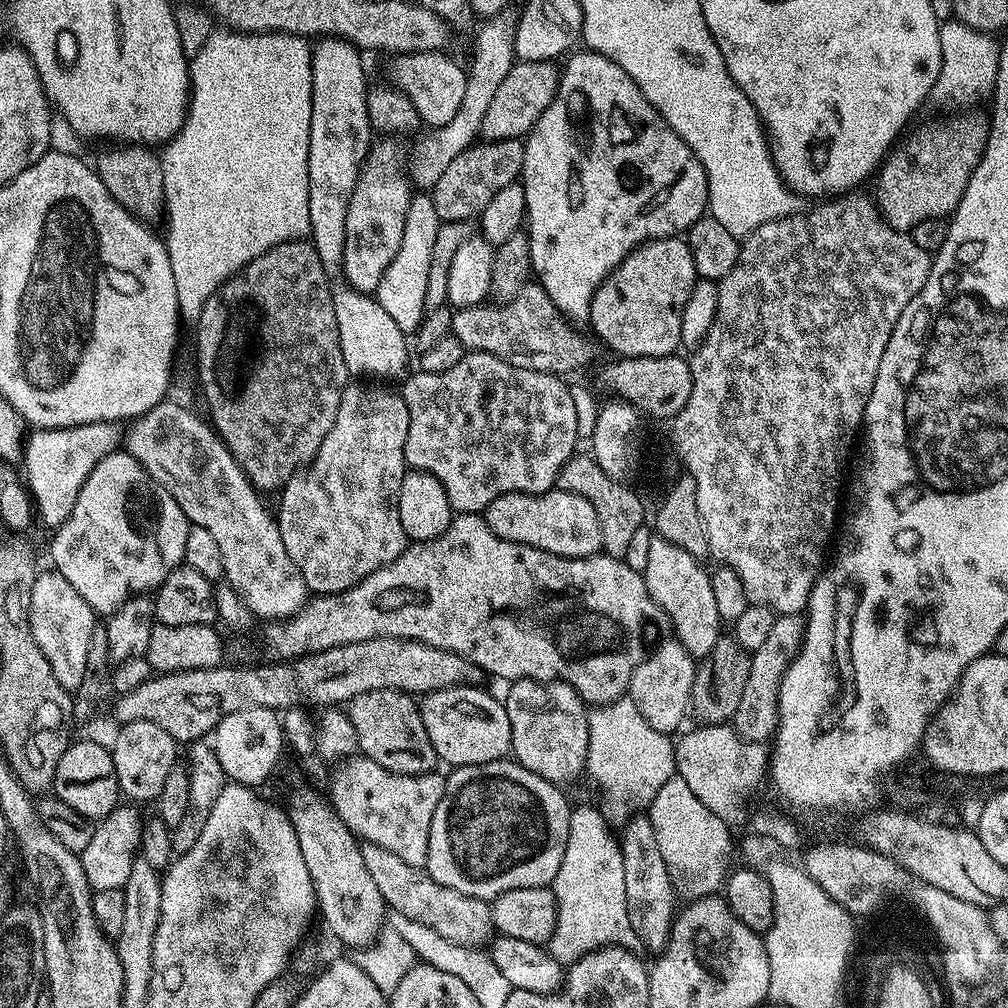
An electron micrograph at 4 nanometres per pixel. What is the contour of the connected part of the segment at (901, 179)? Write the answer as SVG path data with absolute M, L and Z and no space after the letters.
M972 114L952 115L956 116L942 121L941 124L922 125L904 145L901 143L880 165L875 177L877 180L874 203L880 210L880 217L894 230L911 233L912 228L918 226L918 222L948 218L956 211L958 202L970 182L970 174L974 174L974 166L978 166L984 153L988 141L989 117L968 116Z

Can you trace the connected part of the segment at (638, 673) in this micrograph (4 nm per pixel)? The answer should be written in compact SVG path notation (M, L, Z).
M675 638L664 640L656 649L649 651L644 661L638 665L632 675L630 699L636 703L636 709L646 718L654 730L675 733L675 728L690 716L692 693L697 691L697 661Z

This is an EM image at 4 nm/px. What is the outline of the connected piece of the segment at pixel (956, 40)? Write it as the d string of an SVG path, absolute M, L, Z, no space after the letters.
M952 18L940 26L942 66L932 88L931 99L940 104L953 104L953 109L968 110L971 104L987 97L996 86L996 75L1000 65L1000 44L989 33L979 32Z

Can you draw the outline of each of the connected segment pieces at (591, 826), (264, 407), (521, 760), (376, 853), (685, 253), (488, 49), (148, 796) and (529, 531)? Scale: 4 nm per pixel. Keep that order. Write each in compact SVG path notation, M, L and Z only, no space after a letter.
M573 807L568 814L568 841L554 881L556 912L568 912L572 936L576 936L576 957L596 952L608 945L608 908L612 908L612 946L639 953L642 945L632 928L626 902L626 870L622 870L619 839L608 829L596 808Z
M307 239L291 240L274 246L270 251L263 252L261 256L251 260L245 268L241 268L239 272L225 280L223 286L208 299L206 306L202 306L202 314L194 326L194 332L196 332L196 368L200 371L200 388L204 391L205 402L208 403L207 419L255 488L264 494L279 493L284 485L301 469L311 464L312 459L318 454L326 434L330 434L330 426L334 426L342 394L350 380L350 373L346 370L346 362L342 358L338 318L334 318L330 277L324 271L312 243Z
M517 680L504 700L512 727L512 751L517 764L546 778L552 784L572 784L586 772L588 763L588 713L580 695L568 684L542 684Z
M368 844L364 848L364 856L368 859L370 878L374 878L378 894L382 894L385 905L392 912L402 914L414 922L422 922L422 926L430 926L430 930L446 938L446 942L454 942L458 946L480 948L489 943L494 932L489 901L467 896L458 890L450 890L450 886L434 882L427 871L402 862L398 854L390 854L390 850L384 850L377 844Z
M668 236L634 249L598 286L588 308L596 336L620 358L662 358L681 347L682 314L698 277L687 239Z
M505 10L485 19L484 24L476 32L476 49L472 52L472 68L467 69L468 81L466 82L466 98L462 98L462 106L458 114L441 128L431 129L428 137L421 142L410 160L410 175L412 183L417 189L432 190L446 166L472 145L477 143L480 136L482 118L486 118L486 110L490 107L490 98L498 91L502 78L510 74L512 65L517 63L515 52L515 36L517 13Z
M135 720L119 729L116 741L110 744L116 781L121 793L132 800L157 800L162 797L162 786L166 786L166 778L170 778L170 770L177 767L176 748L178 741L170 738L162 726L154 726L154 722Z
M559 490L542 492L539 496L511 492L494 498L494 502L484 508L482 515L486 526L490 526L498 538L536 548L539 552L582 558L597 555L604 547L598 514L594 514L594 506L578 494Z

